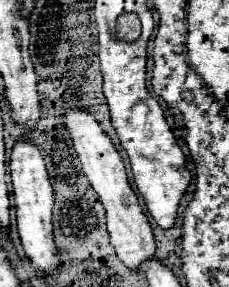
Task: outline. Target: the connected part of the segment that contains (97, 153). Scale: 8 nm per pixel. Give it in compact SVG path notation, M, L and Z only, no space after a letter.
M69 107L65 113L65 129L71 135L73 147L79 155L83 173L87 177L87 181L91 183L91 187L97 191L105 211L107 211L107 231L111 235L111 245L117 251L117 257L129 267L129 269L137 269L145 259L153 257L155 253L155 239L151 233L151 225L139 205L137 195L133 193L127 173L125 173L125 165L121 155L117 153L115 145L111 143L109 135L101 129L99 121L93 117L93 113L89 113L83 107Z

